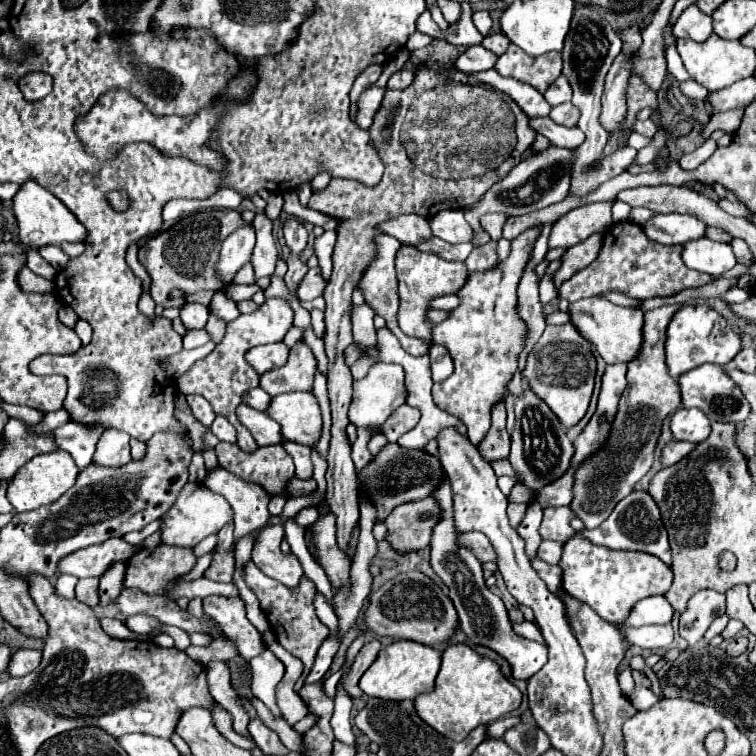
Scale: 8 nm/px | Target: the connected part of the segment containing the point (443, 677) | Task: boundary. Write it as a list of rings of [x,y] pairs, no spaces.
[[[450,644],[442,654],[442,666],[436,676],[436,688],[414,700],[416,712],[434,730],[452,740],[464,740],[476,726],[488,724],[516,710],[522,702],[522,692],[502,674],[500,666],[480,656],[468,644]]]

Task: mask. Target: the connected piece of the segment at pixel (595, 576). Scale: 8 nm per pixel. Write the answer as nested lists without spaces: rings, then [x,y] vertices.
[[[578,534],[564,544],[558,566],[562,568],[562,588],[592,606],[610,624],[622,622],[638,600],[654,594],[666,594],[672,584],[672,570],[652,554],[594,546]]]

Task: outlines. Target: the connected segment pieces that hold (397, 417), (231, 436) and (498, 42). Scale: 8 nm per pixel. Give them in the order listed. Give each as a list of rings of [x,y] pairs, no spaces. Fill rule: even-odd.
[[[404,404],[390,415],[381,426],[381,430],[389,442],[395,443],[402,434],[412,430],[418,424],[418,420],[420,420],[420,410]]]
[[[216,416],[214,422],[212,422],[212,426],[210,426],[210,430],[212,430],[222,442],[236,442],[236,430],[234,430],[234,426],[232,426],[226,418]]]
[[[490,34],[490,36],[486,36],[486,38],[482,40],[482,46],[484,46],[486,50],[494,52],[496,56],[500,56],[500,54],[504,54],[504,52],[508,50],[510,40],[508,40],[504,34]]]

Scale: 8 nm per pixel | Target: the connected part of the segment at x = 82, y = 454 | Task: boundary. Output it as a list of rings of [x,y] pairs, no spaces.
[[[68,422],[54,430],[56,444],[72,454],[76,466],[82,470],[92,462],[92,454],[96,450],[96,442],[100,434],[104,432],[104,426],[84,426],[80,422]]]

